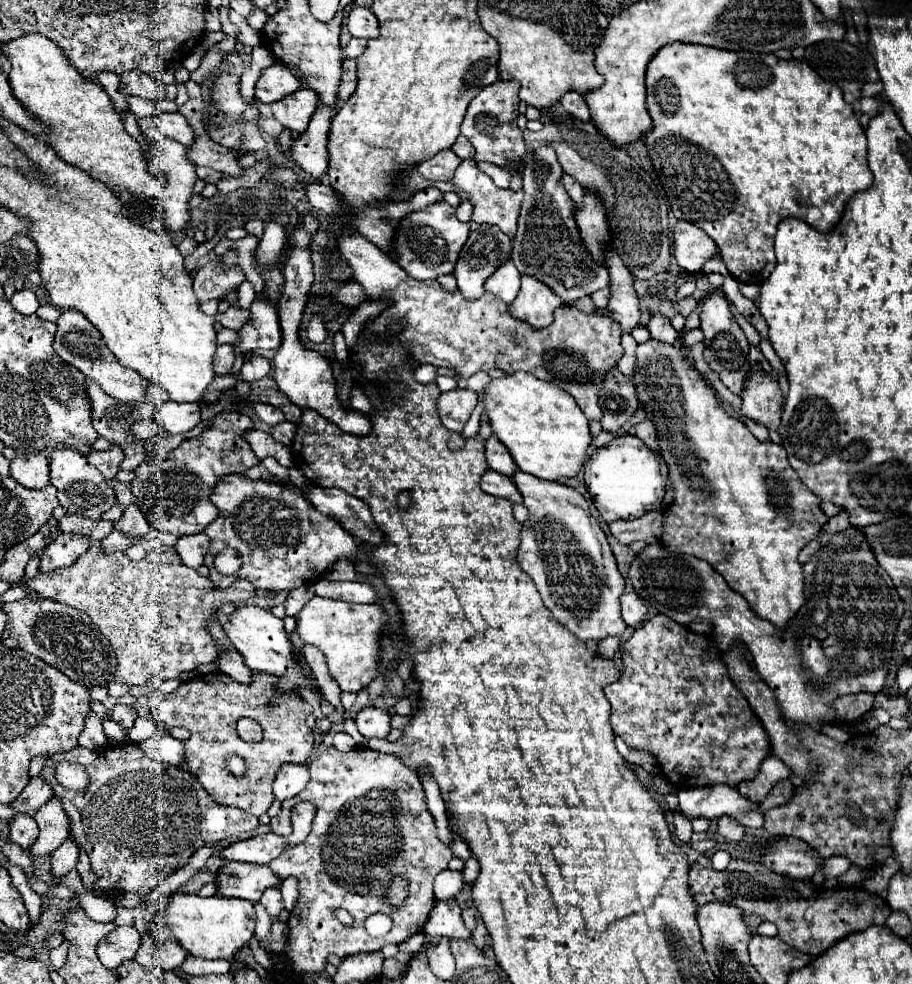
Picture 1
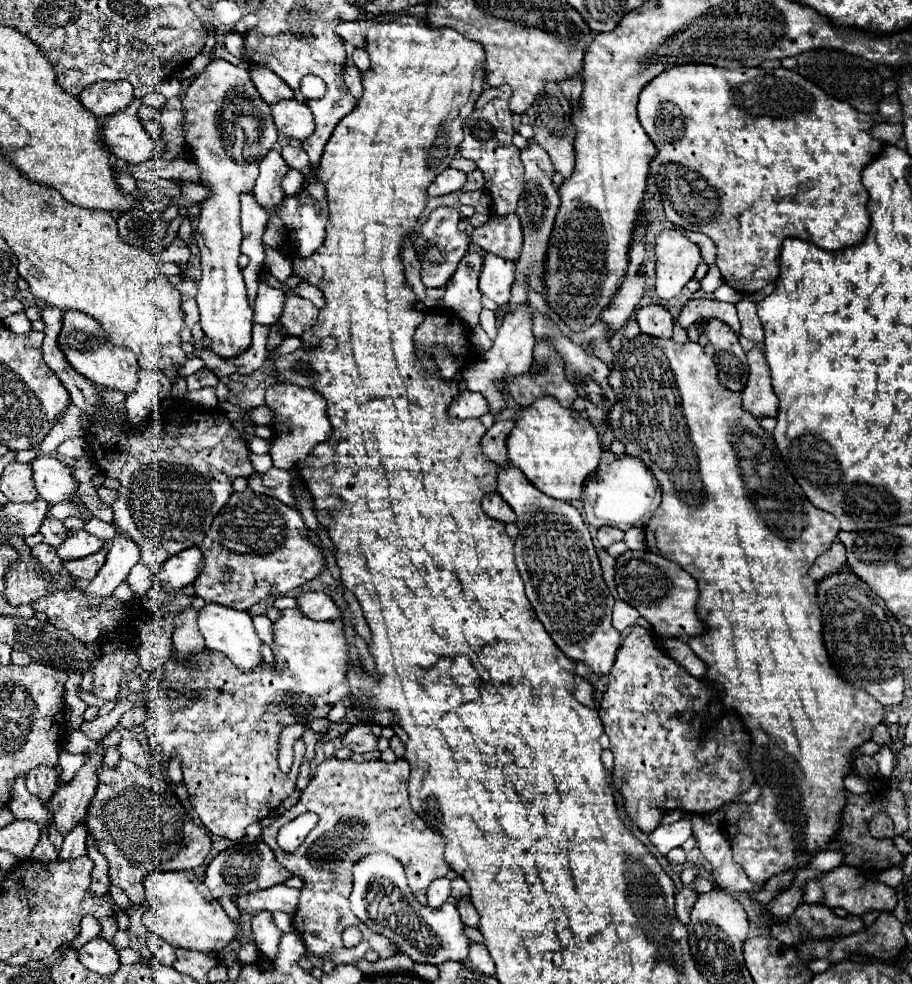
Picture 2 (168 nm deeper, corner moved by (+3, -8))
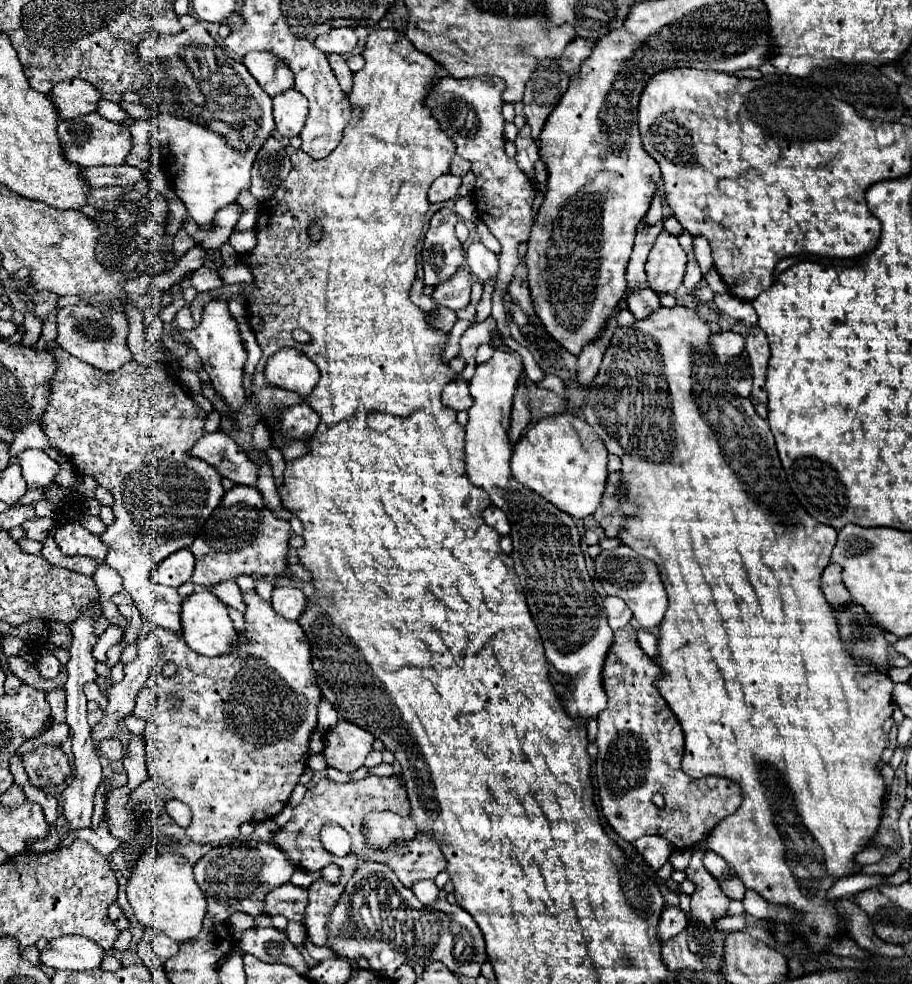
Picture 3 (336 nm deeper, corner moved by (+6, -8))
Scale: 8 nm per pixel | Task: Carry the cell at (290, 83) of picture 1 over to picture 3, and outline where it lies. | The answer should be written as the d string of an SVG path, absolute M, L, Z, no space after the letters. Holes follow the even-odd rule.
M249 52L243 58L249 74L257 80L257 84L273 98L289 88L293 88L293 74L285 62L267 52Z

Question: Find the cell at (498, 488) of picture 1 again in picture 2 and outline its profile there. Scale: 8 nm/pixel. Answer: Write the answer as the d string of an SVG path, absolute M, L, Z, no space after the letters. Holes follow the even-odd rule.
M488 494L488 498L484 498L484 502L482 502L482 510L492 520L498 520L498 522L504 522L504 524L516 522L516 514L512 510L508 510L508 506L504 506L504 502L498 494L492 494L492 496Z

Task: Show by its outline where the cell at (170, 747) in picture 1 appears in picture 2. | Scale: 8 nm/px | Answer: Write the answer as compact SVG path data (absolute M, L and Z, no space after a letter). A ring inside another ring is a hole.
M122 738L118 750L124 760L134 762L140 768L148 768L152 764L152 754L148 754L148 748L142 746L136 738Z

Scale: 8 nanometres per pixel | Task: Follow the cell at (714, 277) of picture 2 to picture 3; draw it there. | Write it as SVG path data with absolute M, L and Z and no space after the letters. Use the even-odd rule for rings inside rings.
M695 236L693 238L693 246L695 246L695 258L701 266L701 272L707 274L713 268L713 258L711 258L711 246L703 236Z

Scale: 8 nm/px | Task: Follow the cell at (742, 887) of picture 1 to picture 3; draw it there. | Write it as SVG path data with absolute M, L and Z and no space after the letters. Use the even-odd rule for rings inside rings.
M669 906L669 908L665 908L665 912L661 916L661 922L659 922L657 932L659 932L659 938L663 942L667 942L669 938L673 938L681 930L685 930L685 926L687 926L685 912L681 908L677 908L677 906Z

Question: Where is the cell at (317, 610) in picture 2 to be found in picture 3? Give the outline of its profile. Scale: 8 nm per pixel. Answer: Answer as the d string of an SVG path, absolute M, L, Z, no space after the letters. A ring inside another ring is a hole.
M283 586L283 588L273 590L271 604L273 604L275 612L285 616L287 620L299 620L301 614L305 612L307 598L305 598L305 594L301 590L291 588L291 586Z

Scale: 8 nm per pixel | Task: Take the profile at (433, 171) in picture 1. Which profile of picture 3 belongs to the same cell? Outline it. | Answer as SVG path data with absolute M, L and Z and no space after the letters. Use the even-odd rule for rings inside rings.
M453 174L439 176L429 188L429 202L435 204L435 202L445 202L449 198L455 198L459 192L459 186L461 186L459 176L453 176Z

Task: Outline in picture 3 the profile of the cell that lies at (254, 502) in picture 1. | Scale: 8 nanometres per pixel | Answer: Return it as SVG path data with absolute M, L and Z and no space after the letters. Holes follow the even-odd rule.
M233 486L229 492L225 492L221 504L213 510L209 520L205 522L203 536L197 536L195 542L189 546L189 550L195 554L195 572L191 582L201 588L213 588L219 582L235 582L237 576L267 576L267 578L289 576L291 570L287 562L289 538L291 538L291 524L283 518L277 518L273 510L265 506L263 496L257 488Z

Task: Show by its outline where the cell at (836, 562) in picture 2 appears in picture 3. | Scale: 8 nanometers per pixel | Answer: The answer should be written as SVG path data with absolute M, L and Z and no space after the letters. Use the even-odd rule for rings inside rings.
M829 562L821 574L821 590L833 608L841 608L851 602L851 594L841 580L841 568L833 562Z

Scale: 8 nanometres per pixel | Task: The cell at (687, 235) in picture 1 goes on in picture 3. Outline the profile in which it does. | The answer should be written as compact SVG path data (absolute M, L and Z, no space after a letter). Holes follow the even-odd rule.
M663 230L645 264L649 288L657 294L675 294L683 282L687 270L687 254L681 248L677 236Z

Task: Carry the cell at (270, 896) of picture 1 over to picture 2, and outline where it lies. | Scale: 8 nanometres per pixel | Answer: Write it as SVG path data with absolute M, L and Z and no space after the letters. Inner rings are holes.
M260 912L252 918L252 934L254 934L254 942L258 946L258 950L270 950L276 948L278 950L278 942L282 932L278 930L278 926L274 924L274 916L268 912Z

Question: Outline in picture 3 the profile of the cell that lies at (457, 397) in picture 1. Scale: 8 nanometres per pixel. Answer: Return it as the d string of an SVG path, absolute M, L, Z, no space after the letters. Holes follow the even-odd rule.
M457 378L449 386L445 386L441 398L443 398L443 404L453 410L469 410L469 406L473 404L473 396L469 394L469 386L461 378Z

